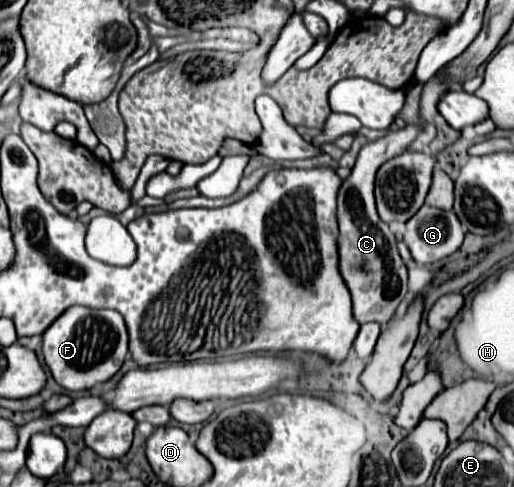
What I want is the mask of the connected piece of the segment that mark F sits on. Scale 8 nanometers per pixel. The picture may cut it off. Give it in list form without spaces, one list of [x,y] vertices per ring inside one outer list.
[[[73,305],[43,333],[43,357],[59,385],[69,391],[83,391],[99,381],[109,381],[121,369],[127,355],[127,339],[125,321],[117,311]]]

